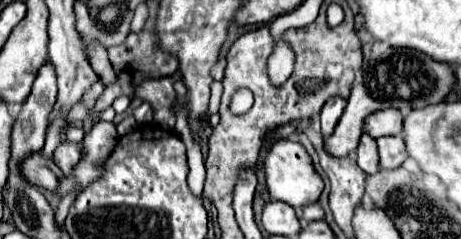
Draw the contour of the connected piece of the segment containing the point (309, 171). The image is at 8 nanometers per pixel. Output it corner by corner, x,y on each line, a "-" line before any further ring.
277,140
269,152
267,158
263,160
263,172
265,172
265,180
267,180
267,188
269,188
269,196
273,200
281,200
287,202
293,208
299,206
309,206
313,202
317,202
321,190
323,190
323,182
317,176
317,172
313,170
311,158
305,152
305,148
299,142
291,142
291,140

